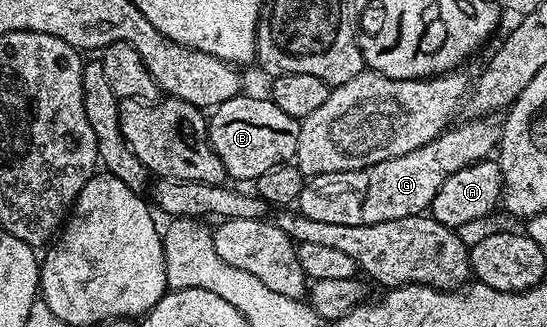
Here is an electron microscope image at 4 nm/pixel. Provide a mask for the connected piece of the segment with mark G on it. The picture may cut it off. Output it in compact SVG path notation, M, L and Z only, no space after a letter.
M467 124L461 128L450 127L439 133L436 140L430 140L425 146L413 150L404 156L394 156L385 162L370 164L352 172L326 172L312 176L304 183L297 201L297 208L302 215L317 218L317 222L329 222L341 226L365 226L377 222L389 222L406 216L417 216L426 213L433 202L433 194L441 190L441 182L457 170L466 168L486 159L497 148L497 132L487 126Z

